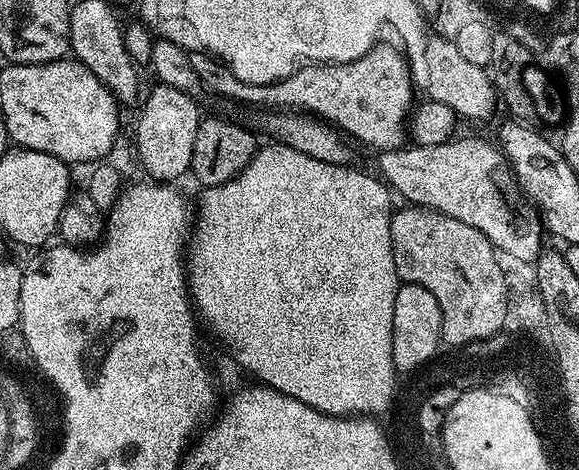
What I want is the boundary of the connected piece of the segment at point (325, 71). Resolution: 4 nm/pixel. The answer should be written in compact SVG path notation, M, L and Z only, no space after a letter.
M377 44L358 60L349 62L309 64L300 70L295 70L290 76L265 86L255 86L238 80L238 76L234 76L234 72L230 72L228 66L210 54L192 52L189 53L188 58L194 72L200 77L202 86L208 90L212 89L214 93L221 94L224 98L233 98L236 102L249 102L252 106L261 106L261 111L264 112L307 112L315 117L323 118L325 122L347 135L349 139L357 138L358 141L373 146L376 152L383 152L398 150L405 145L406 123L414 105L414 97L412 98L414 87L407 61L403 53L395 45L393 46Z

